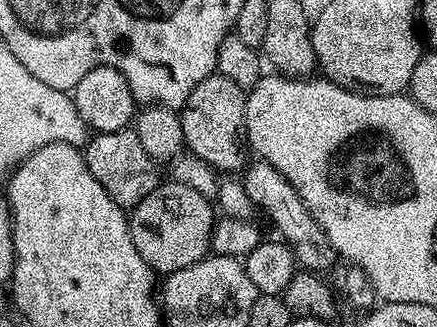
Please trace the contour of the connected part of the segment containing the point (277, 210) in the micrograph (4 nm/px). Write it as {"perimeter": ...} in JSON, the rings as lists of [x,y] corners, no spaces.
{"perimeter":[[[254,159],[245,166],[240,179],[244,183],[244,191],[248,191],[248,199],[252,199],[254,206],[261,212],[263,209],[270,216],[270,221],[274,224],[275,231],[278,232],[275,234],[289,245],[290,250],[294,253],[295,262],[303,270],[326,271],[322,269],[333,267],[334,261],[336,262],[336,254],[332,243],[328,243],[328,235],[324,235],[324,231],[320,227],[320,223],[316,223],[312,211],[308,211],[308,207],[304,207],[304,199],[300,199],[300,195],[294,190],[294,185],[288,183],[284,179],[284,175],[280,175],[280,171],[276,171],[276,167],[272,167],[267,161]]]}

